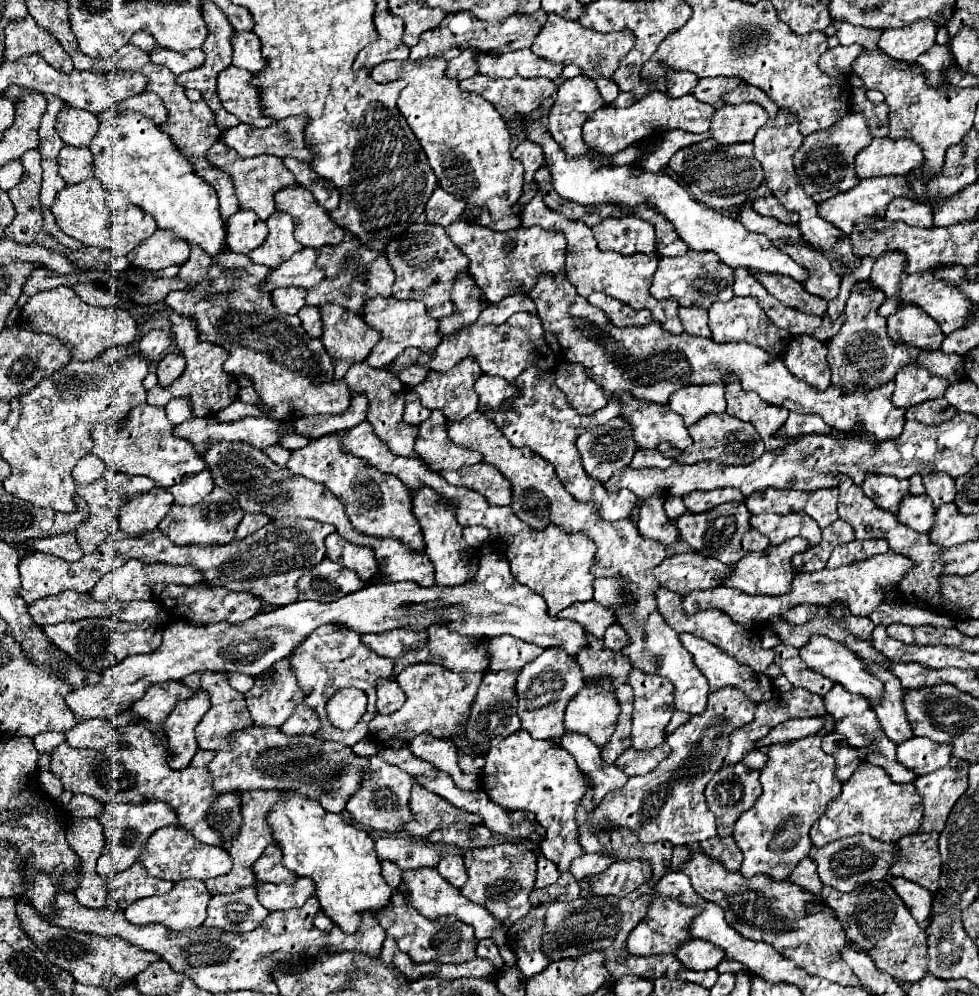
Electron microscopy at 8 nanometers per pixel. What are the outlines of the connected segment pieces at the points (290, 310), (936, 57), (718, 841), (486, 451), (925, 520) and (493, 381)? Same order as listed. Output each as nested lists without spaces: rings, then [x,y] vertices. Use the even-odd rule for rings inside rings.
[[[280,287],[280,289],[274,289],[272,303],[280,313],[296,315],[306,305],[304,297],[306,297],[306,289],[302,287]]]
[[[934,45],[926,53],[922,53],[922,57],[918,57],[916,65],[924,67],[926,79],[934,87],[948,87],[948,83],[944,83],[944,79],[942,79],[942,73],[946,71],[946,67],[952,65],[952,61],[954,61],[954,57],[952,57],[948,45]]]
[[[732,835],[728,837],[710,837],[706,841],[700,843],[704,853],[714,857],[714,859],[720,859],[730,871],[738,871],[740,865],[742,865],[742,851],[738,849],[736,841]]]
[[[474,411],[458,423],[448,423],[448,435],[454,443],[480,451],[484,455],[484,463],[494,465],[504,477],[510,479],[510,483],[514,485],[512,509],[530,527],[544,529],[546,525],[558,525],[570,533],[584,531],[590,539],[596,541],[598,553],[592,573],[596,575],[598,583],[594,583],[594,601],[618,613],[618,623],[632,639],[632,643],[622,649],[632,667],[670,679],[670,683],[674,685],[674,709],[688,715],[704,713],[710,693],[708,681],[702,673],[698,673],[698,667],[694,665],[690,653],[682,649],[678,633],[670,629],[670,625],[662,621],[658,609],[654,609],[654,589],[660,583],[654,579],[652,569],[664,561],[666,547],[658,545],[658,541],[654,539],[642,537],[630,517],[610,523],[602,519],[594,503],[578,503],[560,485],[554,467],[546,459],[538,457],[530,449],[514,447],[504,437],[504,433],[482,413]]]
[[[908,495],[896,517],[902,525],[918,533],[930,533],[936,521],[936,507],[928,495]]]
[[[482,375],[480,381],[476,383],[476,393],[480,397],[480,405],[486,405],[486,407],[498,411],[498,409],[502,409],[502,405],[504,405],[506,399],[518,395],[518,389],[514,389],[502,377]]]

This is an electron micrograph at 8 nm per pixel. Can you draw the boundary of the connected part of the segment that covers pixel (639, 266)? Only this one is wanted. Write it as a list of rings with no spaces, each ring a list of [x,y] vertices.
[[[538,195],[526,205],[526,209],[522,213],[522,225],[524,227],[538,225],[542,229],[558,229],[558,231],[564,233],[566,243],[568,243],[568,247],[566,247],[566,273],[570,277],[570,283],[576,287],[578,295],[588,297],[594,291],[602,291],[608,297],[614,297],[614,299],[626,303],[632,309],[650,309],[654,321],[658,321],[664,331],[668,331],[672,335],[684,333],[684,325],[680,323],[680,317],[678,317],[680,305],[676,301],[654,299],[648,291],[650,285],[652,285],[652,277],[656,273],[656,265],[658,265],[656,255],[646,257],[644,253],[638,253],[638,255],[626,255],[624,257],[624,255],[618,255],[614,251],[600,251],[594,243],[590,227],[582,225],[582,221],[574,223],[574,221],[562,217],[560,213],[546,209],[542,197],[538,197]]]

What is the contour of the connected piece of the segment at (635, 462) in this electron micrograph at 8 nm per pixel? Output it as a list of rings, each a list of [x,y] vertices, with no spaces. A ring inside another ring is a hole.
[[[638,449],[630,463],[630,467],[634,467],[634,469],[666,467],[666,465],[672,465],[672,461],[668,457],[662,457],[662,453],[658,453],[658,449]]]

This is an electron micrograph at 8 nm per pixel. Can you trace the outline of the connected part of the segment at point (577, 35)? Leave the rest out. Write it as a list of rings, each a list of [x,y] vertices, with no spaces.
[[[554,13],[548,17],[546,25],[542,27],[542,31],[538,33],[538,37],[532,43],[532,51],[548,61],[554,63],[578,63],[580,67],[584,67],[586,75],[596,79],[596,77],[612,77],[612,73],[594,73],[600,67],[602,59],[616,59],[618,61],[632,49],[634,45],[634,35],[630,31],[620,31],[620,33],[596,33],[594,29],[584,29],[578,21],[566,21],[562,17],[554,17]]]

